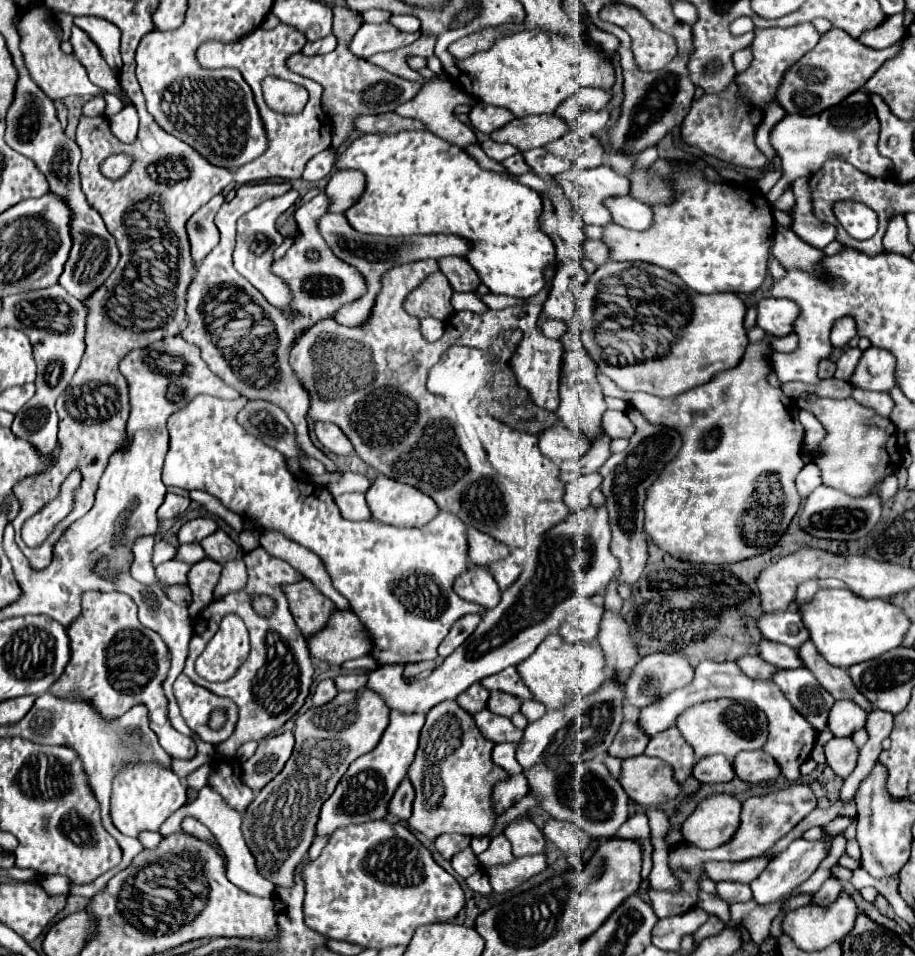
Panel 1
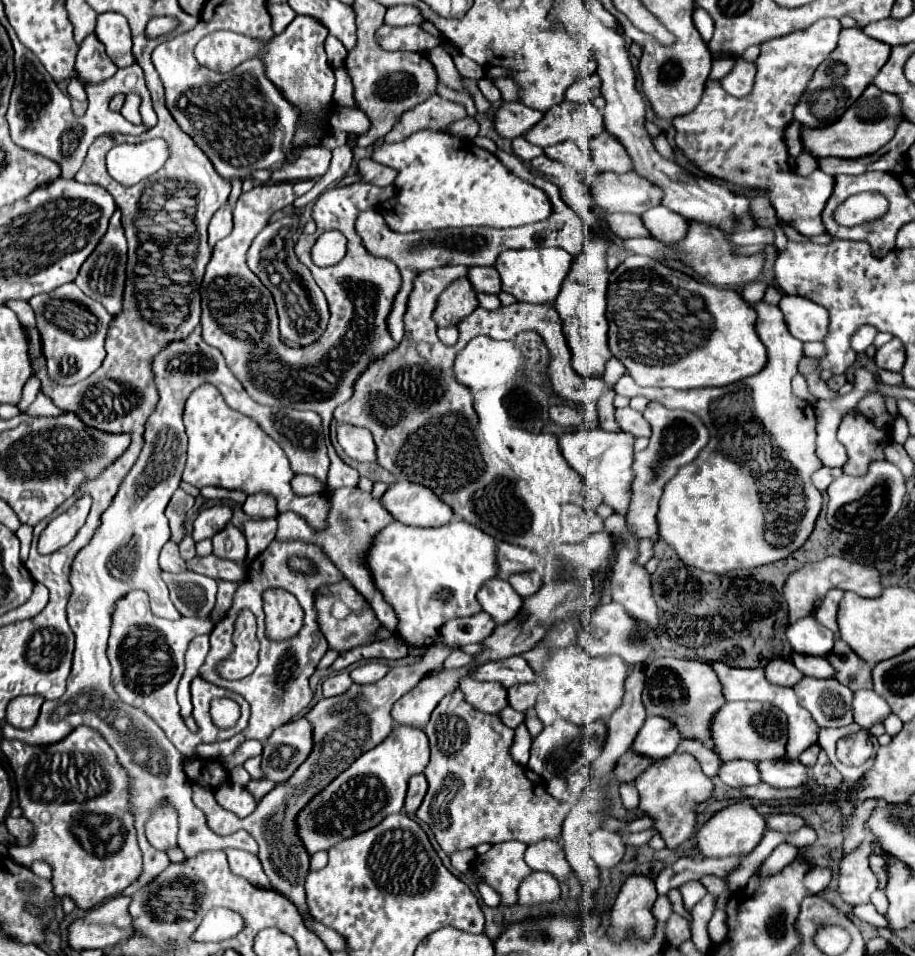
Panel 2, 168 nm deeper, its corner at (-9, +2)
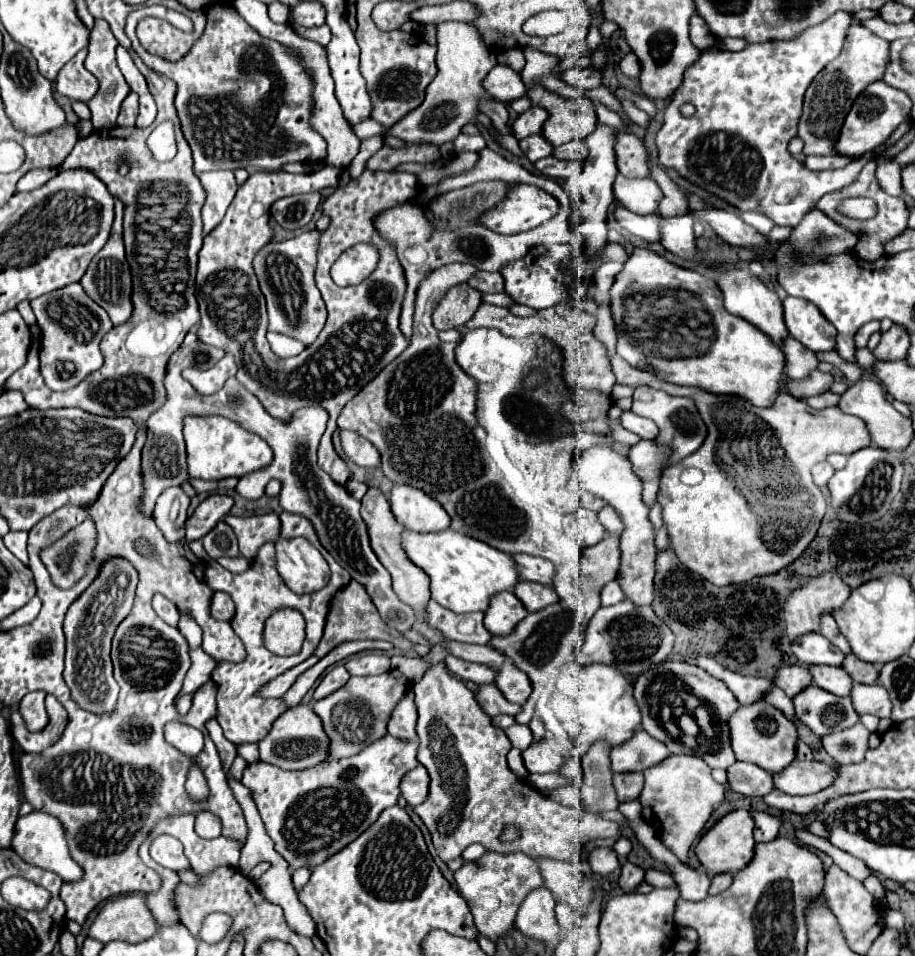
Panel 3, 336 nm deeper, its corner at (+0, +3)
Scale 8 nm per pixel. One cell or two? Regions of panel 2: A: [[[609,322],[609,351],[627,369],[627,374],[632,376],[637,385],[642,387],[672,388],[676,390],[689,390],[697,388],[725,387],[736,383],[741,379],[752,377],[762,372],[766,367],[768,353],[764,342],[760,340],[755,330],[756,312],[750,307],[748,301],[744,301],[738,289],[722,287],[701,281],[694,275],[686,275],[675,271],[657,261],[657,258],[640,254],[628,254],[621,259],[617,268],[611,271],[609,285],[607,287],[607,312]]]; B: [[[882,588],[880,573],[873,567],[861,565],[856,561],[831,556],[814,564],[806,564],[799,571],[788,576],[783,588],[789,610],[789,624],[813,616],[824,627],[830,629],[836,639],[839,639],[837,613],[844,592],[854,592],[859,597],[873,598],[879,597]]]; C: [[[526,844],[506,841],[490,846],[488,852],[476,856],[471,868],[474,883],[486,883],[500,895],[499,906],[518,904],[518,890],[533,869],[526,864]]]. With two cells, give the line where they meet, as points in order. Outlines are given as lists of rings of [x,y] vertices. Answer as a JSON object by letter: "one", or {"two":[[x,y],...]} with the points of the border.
{"A":"one","B":{"two":[[843,592],[839,588],[833,588],[821,600],[813,615]]},"C":"one"}

